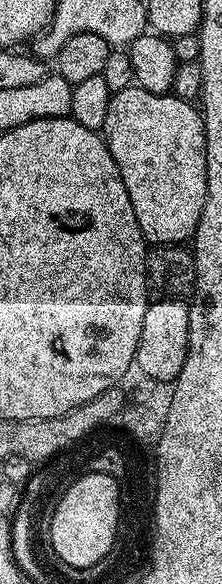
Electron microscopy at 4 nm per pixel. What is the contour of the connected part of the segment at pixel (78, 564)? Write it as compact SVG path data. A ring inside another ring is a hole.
M92 478L91 481L79 480L76 489L71 488L66 502L61 505L61 514L55 517L55 549L61 553L60 560L76 568L89 568L109 556L118 538L119 515L113 511L113 486L106 478Z

